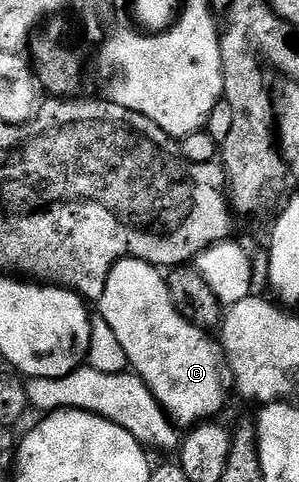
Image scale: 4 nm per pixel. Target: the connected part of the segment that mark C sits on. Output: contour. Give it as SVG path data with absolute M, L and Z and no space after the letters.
M121 258L110 269L100 309L100 316L112 328L127 353L129 369L150 389L154 399L161 404L175 426L193 428L199 422L219 417L218 413L226 406L226 386L228 390L228 374L224 369L224 355L219 339L209 338L197 321L191 320L183 313L179 303L175 302L173 294L170 293L167 275L159 267L139 258Z

